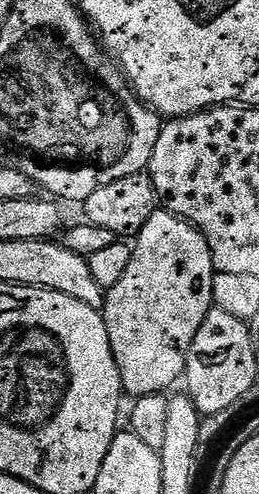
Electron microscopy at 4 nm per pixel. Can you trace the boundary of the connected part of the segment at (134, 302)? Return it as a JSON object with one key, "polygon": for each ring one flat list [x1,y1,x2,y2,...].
{"polygon":[[156,209,138,230,132,243,132,261,128,261,128,270,105,292,100,308,108,329,108,341,120,369,122,389,127,396,161,395,185,376,186,354,190,352,192,341,196,341,196,333,200,333,200,325,204,325,204,317,208,317,214,306,212,281,215,274,206,238,172,212]]}

